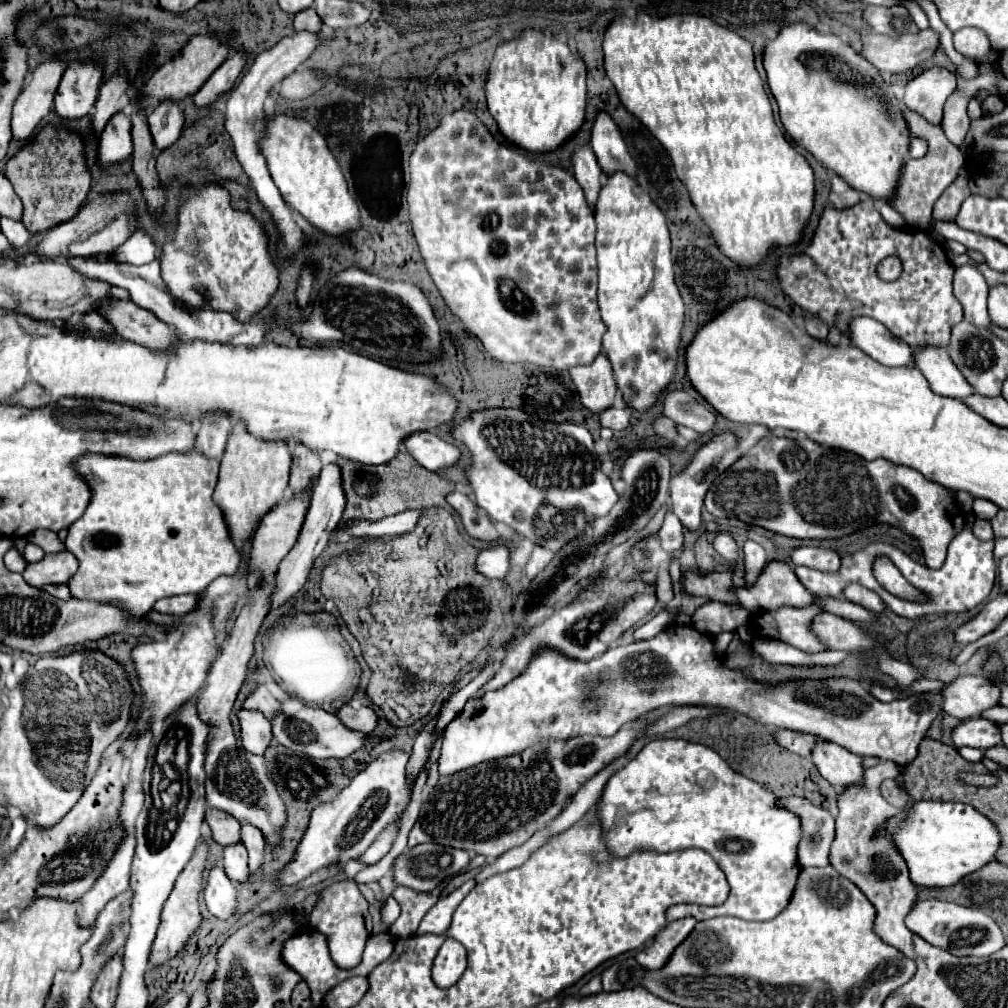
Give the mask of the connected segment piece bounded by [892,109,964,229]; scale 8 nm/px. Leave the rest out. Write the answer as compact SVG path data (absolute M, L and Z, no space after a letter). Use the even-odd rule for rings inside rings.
M904 109L904 115L906 115L910 131L916 137L924 137L930 147L928 147L928 155L926 157L920 159L908 158L905 161L902 168L902 181L900 181L900 187L898 187L898 193L896 193L896 199L894 199L892 205L896 207L896 211L900 211L904 215L908 225L912 225L916 229L926 229L936 199L958 177L958 171L964 165L964 155L956 145L952 145L946 139L946 135L944 135L940 125L930 125L926 119L922 119L920 115L916 115L910 109Z

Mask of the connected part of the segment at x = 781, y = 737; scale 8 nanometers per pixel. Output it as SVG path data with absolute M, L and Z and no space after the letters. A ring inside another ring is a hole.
M774 729L772 735L774 735L774 741L782 749L788 749L800 757L810 757L812 745L818 741L818 737L814 737L814 735L798 733L798 731L790 731L790 729Z

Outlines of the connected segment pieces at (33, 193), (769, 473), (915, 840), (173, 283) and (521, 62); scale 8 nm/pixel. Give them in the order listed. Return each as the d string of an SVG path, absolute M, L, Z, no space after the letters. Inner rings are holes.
M44 127L32 143L22 147L8 163L4 173L14 189L18 189L18 197L24 203L24 225L28 231L46 231L60 221L68 221L78 213L80 203L86 199L92 177L86 171L82 141L76 133L66 129Z
M766 435L712 483L706 493L706 505L708 513L714 517L736 517L748 525L758 525L794 539L842 539L862 531L870 523L888 523L918 539L926 565L930 569L938 569L944 565L948 543L964 527L964 513L958 503L954 503L952 495L954 491L924 479L918 471L886 459L866 461L848 451L816 445L810 439L790 441Z
M916 801L902 815L894 815L886 821L876 837L890 839L898 853L904 857L910 879L916 885L926 887L948 887L960 881L964 875L980 869L994 859L1000 845L996 827L980 815L974 807L964 803L946 801Z
M208 185L202 189L202 193L194 193L194 191L186 191L186 193L188 199L180 205L180 215L178 215L178 225L174 225L174 235L168 243L164 243L164 251L160 257L162 279L168 291L188 305L194 307L210 305L216 311L230 311L240 321L248 321L256 311L266 307L266 303L270 301L272 293L278 287L278 269L270 259L266 235L250 213L234 211L230 207L230 195L226 189L218 185ZM198 285L204 287L204 295L196 293Z
M528 29L520 39L496 47L486 99L488 111L508 143L528 153L552 153L584 125L586 67L566 43Z

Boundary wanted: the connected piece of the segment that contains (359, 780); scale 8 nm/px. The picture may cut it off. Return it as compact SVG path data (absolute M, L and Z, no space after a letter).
M404 751L382 753L376 761L368 763L350 781L350 785L338 793L334 801L314 807L310 823L294 853L294 859L286 863L284 869L278 871L276 885L290 887L300 883L302 879L308 879L312 873L320 869L360 859L366 847L370 847L370 843L374 843L374 839L386 827L390 827L390 823L396 823L402 811L406 811L406 807L412 801L414 781L408 783L406 761L410 761L410 753Z

